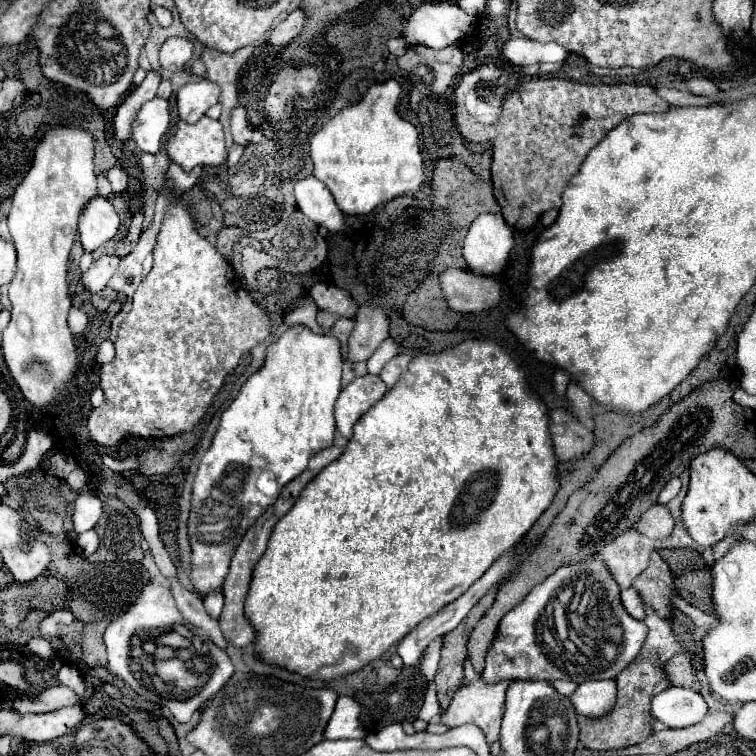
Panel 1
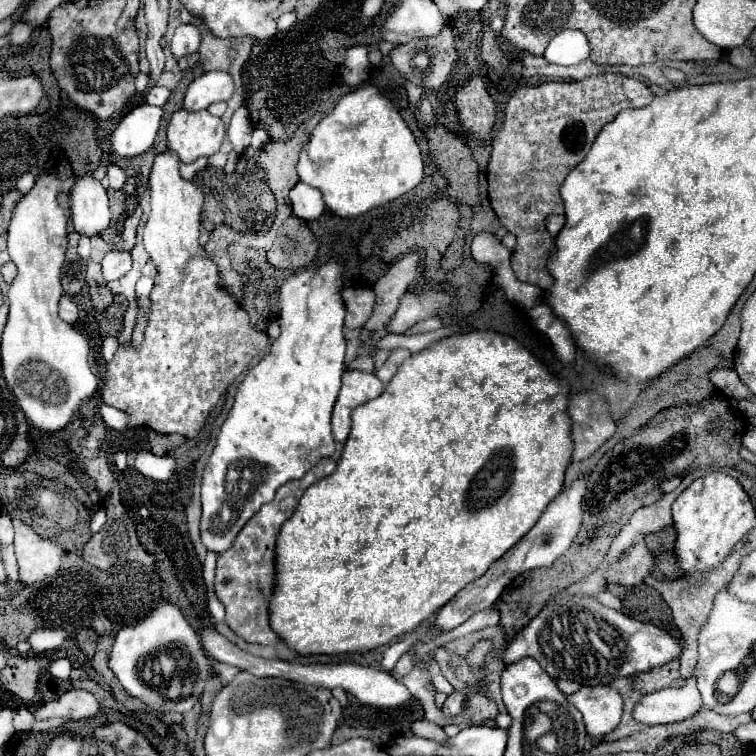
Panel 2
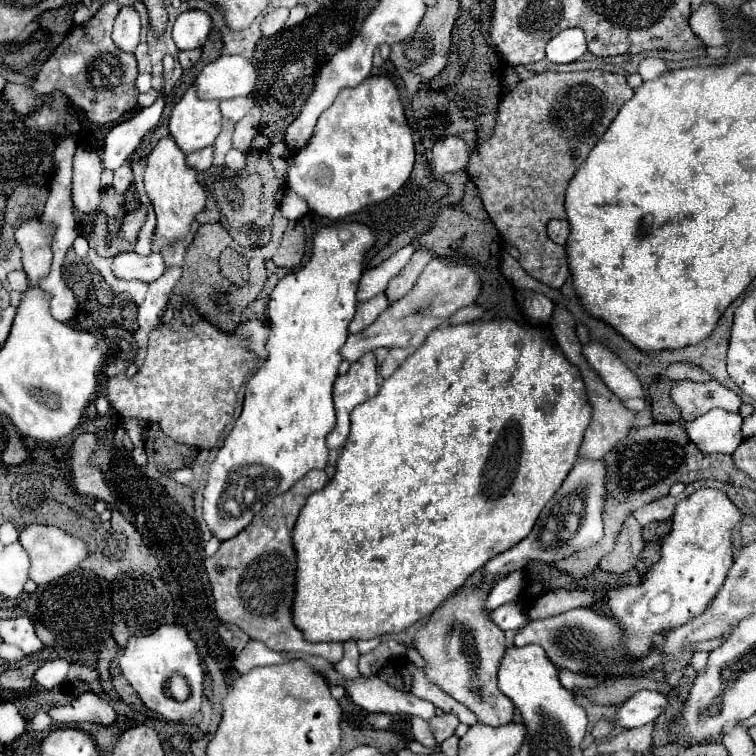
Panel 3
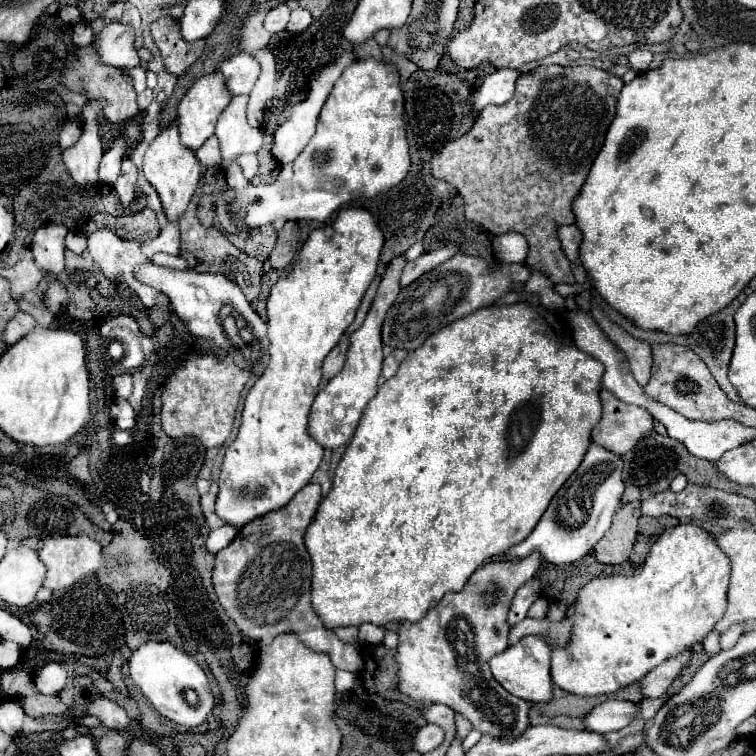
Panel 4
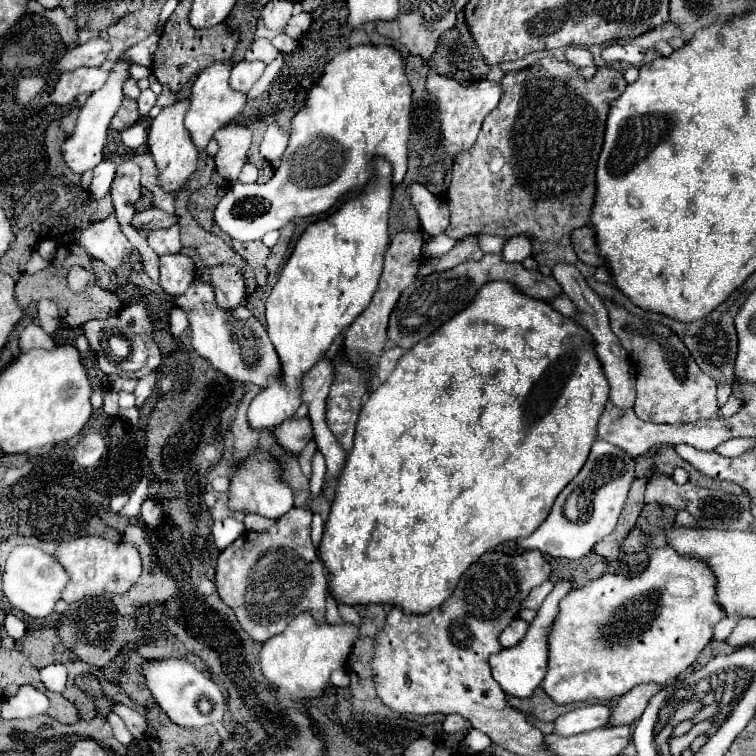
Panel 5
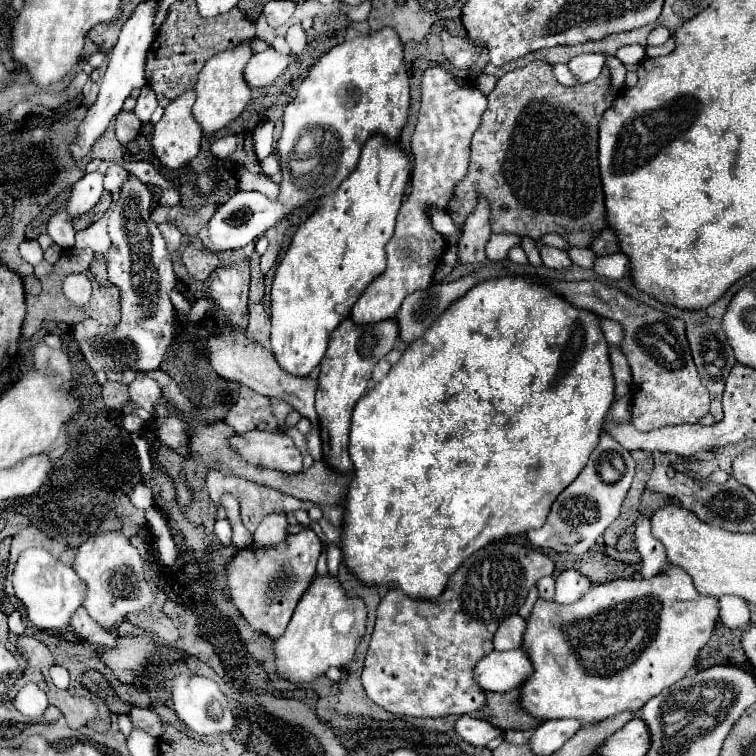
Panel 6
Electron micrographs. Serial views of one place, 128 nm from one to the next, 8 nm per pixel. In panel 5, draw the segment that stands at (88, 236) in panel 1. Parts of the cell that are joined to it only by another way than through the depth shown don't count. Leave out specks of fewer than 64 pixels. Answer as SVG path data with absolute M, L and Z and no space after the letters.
M124 58L118 60L116 66L110 70L110 76L108 76L106 84L100 90L96 90L94 94L90 94L90 98L82 106L78 122L76 122L76 128L74 128L74 134L62 144L64 162L68 164L68 168L72 172L84 174L86 170L92 170L96 164L102 162L102 158L104 158L102 150L104 150L104 144L106 144L106 132L110 128L110 120L114 118L116 110L122 104L122 98L124 98L122 88L126 84L126 80L130 78L130 68L132 68L132 60L124 60Z

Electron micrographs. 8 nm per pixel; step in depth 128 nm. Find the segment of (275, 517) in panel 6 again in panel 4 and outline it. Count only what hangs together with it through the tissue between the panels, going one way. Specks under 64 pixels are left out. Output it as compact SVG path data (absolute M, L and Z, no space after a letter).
M344 208L336 218L314 230L304 242L292 272L278 280L268 296L268 340L270 340L270 364L248 392L242 412L242 424L236 440L226 448L222 472L220 472L220 494L216 500L216 514L234 526L246 526L248 522L284 508L292 496L306 486L314 470L318 468L324 450L306 434L308 412L320 386L320 368L330 348L340 342L342 332L352 324L366 290L378 274L380 250L384 244L382 230L376 218L366 208Z

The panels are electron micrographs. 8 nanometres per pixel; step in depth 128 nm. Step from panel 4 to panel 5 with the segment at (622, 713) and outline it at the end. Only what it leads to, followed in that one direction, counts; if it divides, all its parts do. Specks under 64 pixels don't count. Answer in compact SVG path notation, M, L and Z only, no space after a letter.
M598 704L576 708L554 720L552 734L566 738L566 736L574 736L580 732L602 728L604 720L608 720L608 712L610 712L608 706L598 706Z

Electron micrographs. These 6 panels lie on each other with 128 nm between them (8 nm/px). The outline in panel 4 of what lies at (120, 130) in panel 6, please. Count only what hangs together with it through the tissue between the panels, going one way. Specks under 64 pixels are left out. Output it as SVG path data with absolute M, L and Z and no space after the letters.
M90 46L86 48L76 48L72 54L70 54L70 64L66 66L64 70L64 78L62 78L62 84L74 92L80 92L84 96L88 96L88 100L92 98L106 98L110 102L110 106L104 110L104 116L112 122L112 124L118 124L118 122L128 122L132 118L138 116L138 104L136 104L136 92L130 84L130 78L124 76L122 72L118 72L114 66L104 66L96 60L96 54Z

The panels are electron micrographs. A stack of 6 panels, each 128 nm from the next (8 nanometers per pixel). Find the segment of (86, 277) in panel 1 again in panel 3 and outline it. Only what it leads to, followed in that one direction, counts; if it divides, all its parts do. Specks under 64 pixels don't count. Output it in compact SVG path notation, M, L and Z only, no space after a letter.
M122 252L114 258L112 270L118 278L124 280L140 280L140 282L156 282L164 272L166 264L160 254L140 256L136 252Z

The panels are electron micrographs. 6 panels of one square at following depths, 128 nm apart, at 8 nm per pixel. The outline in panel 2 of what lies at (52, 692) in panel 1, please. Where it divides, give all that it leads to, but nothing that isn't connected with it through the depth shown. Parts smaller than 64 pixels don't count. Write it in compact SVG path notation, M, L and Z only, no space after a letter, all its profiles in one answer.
M68 690L58 700L46 702L42 708L34 712L36 720L54 720L54 718L68 718L68 720L82 720L94 718L100 714L100 704L94 694L86 690Z

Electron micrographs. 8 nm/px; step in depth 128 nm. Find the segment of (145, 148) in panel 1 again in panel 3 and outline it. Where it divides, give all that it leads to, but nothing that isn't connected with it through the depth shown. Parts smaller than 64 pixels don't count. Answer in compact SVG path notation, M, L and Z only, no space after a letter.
M164 95L158 96L152 106L142 108L130 120L120 122L108 132L108 136L104 138L104 152L102 152L102 164L106 170L120 168L124 160L128 160L134 154L144 136L156 128L162 110L164 110Z

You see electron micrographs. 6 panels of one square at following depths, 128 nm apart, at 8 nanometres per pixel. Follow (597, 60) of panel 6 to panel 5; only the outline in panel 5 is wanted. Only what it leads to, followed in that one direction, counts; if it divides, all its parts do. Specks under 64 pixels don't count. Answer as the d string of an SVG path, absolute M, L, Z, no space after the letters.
M568 48L566 50L568 62L572 62L576 68L586 68L586 66L596 66L594 54L588 52L586 48Z

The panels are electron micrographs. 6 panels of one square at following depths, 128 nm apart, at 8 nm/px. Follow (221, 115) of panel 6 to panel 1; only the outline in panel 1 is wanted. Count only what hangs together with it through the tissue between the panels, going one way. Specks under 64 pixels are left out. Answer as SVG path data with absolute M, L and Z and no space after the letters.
M202 116L196 124L180 120L174 136L166 142L166 152L184 170L192 170L198 164L220 166L226 162L222 124L208 116Z

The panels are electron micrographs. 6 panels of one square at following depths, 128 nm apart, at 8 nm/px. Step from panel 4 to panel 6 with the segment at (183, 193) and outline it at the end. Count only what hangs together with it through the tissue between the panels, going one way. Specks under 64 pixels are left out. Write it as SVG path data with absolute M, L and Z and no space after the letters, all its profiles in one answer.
M186 90L182 96L174 98L166 110L162 120L154 126L152 132L152 148L158 156L158 160L166 166L166 168L180 168L182 164L190 162L198 152L200 152L200 140L202 140L202 128L196 122L194 114L192 114L192 106L194 106L194 90Z

